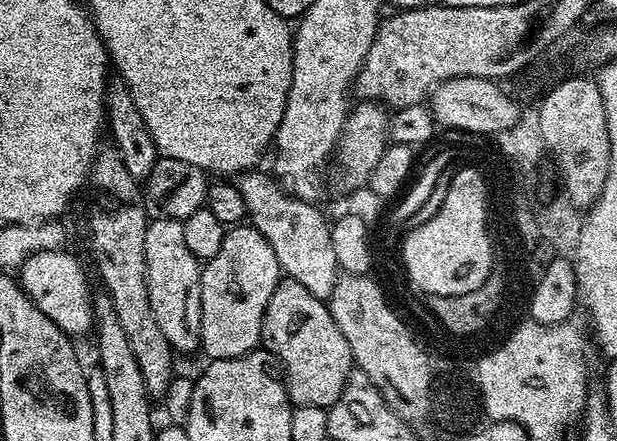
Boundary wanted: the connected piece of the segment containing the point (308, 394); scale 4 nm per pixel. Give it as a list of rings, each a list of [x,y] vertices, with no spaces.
[[[288,277],[282,278],[271,301],[267,301],[267,313],[263,317],[260,346],[270,351],[281,364],[289,393],[289,402],[299,407],[315,405],[328,409],[335,401],[339,401],[339,393],[343,393],[347,385],[347,377],[355,369],[353,354],[347,345],[347,337],[339,333],[339,325],[335,325],[326,300],[317,299],[311,293],[307,293],[303,285],[299,285]]]

